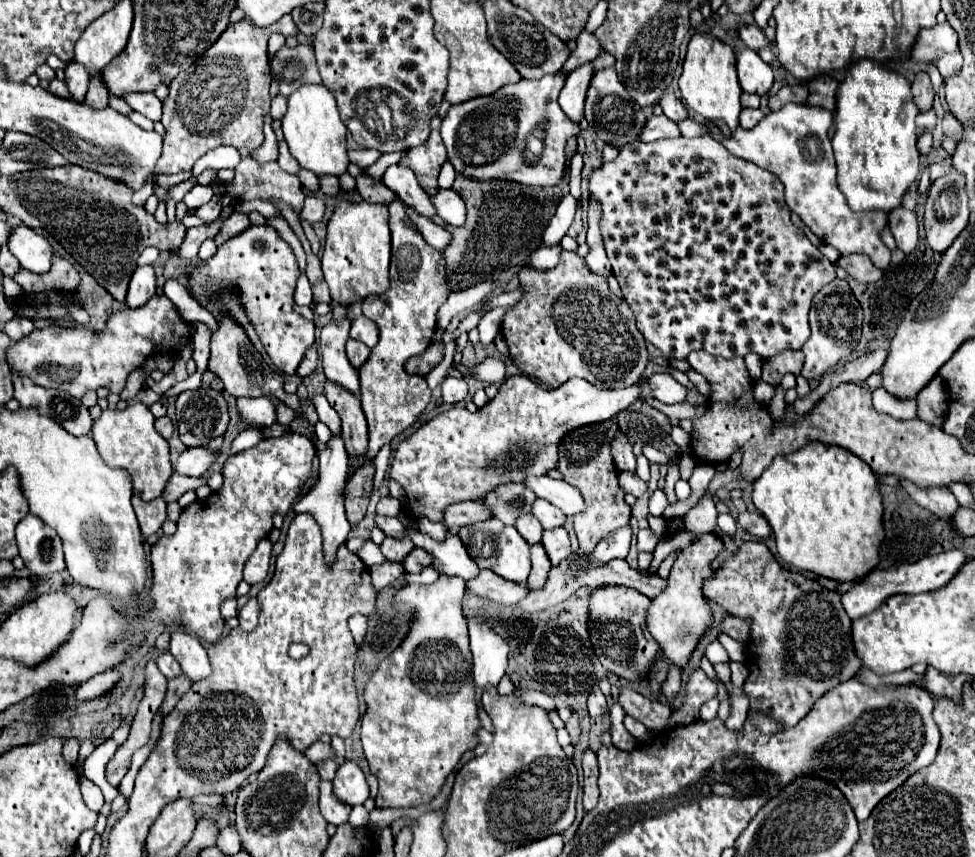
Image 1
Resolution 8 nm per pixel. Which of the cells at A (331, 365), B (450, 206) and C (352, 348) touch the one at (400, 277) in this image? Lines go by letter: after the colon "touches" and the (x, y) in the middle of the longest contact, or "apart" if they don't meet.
A: touches (359, 383)
B: apart
C: touches (367, 357)

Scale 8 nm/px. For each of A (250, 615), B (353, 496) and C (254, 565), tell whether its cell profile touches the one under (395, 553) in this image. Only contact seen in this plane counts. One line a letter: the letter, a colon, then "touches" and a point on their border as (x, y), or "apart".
A: apart
B: apart
C: apart

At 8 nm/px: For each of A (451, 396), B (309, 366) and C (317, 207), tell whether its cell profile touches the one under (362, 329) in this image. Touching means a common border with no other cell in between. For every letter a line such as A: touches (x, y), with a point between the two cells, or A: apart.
A: apart
B: apart
C: apart

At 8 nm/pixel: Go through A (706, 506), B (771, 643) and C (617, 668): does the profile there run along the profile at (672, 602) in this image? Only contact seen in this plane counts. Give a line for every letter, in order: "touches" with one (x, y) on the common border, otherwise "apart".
A: touches (702, 535)
B: touches (702, 584)
C: touches (653, 638)

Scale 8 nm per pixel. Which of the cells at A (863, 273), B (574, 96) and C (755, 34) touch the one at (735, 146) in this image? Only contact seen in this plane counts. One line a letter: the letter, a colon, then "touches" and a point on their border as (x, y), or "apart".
A: touches (867, 256)
B: apart
C: apart

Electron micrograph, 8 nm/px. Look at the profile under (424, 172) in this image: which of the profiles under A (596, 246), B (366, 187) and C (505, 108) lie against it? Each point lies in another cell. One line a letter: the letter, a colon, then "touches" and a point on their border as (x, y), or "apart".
A: apart
B: apart
C: touches (443, 139)

